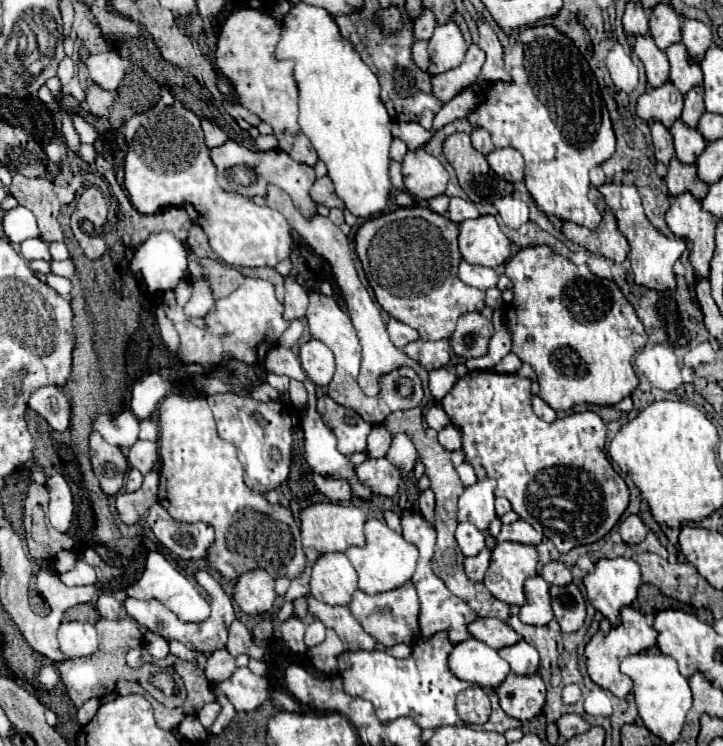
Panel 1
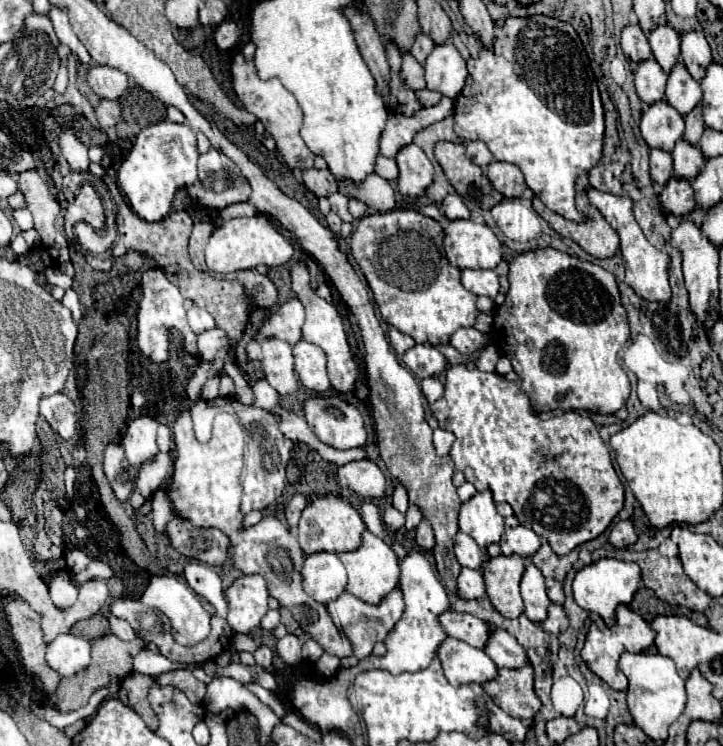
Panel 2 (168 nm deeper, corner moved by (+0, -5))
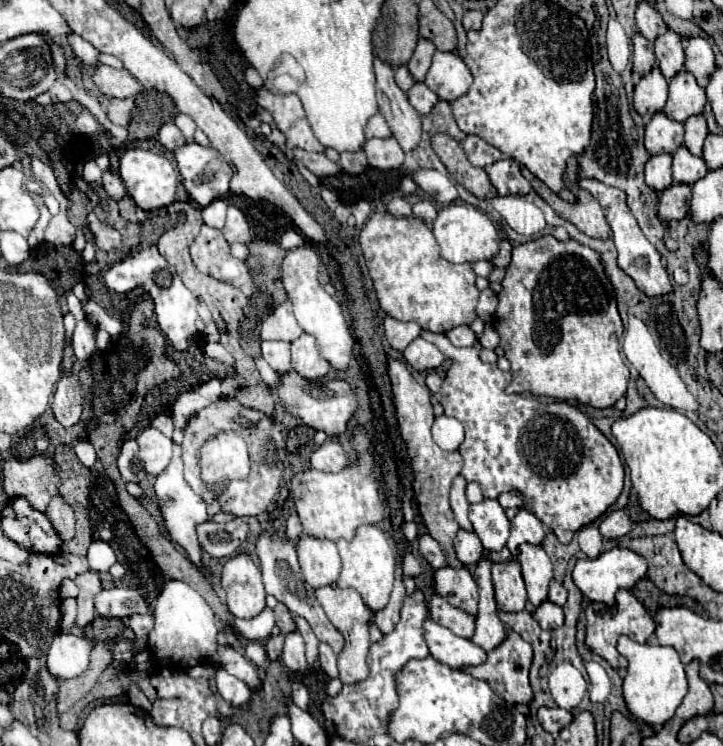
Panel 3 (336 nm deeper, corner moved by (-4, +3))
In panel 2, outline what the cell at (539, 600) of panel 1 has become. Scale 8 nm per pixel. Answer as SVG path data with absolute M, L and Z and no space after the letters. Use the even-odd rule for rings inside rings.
M529 563L523 573L521 597L525 601L527 619L531 619L533 623L543 623L543 619L547 619L547 609L549 609L551 601L547 599L545 577L533 563Z

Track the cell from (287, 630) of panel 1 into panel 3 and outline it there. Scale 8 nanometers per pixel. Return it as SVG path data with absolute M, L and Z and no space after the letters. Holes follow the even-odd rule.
M293 631L285 637L285 647L283 647L281 659L291 671L305 671L309 667L309 663L305 659L305 643L303 643L303 637L299 631Z

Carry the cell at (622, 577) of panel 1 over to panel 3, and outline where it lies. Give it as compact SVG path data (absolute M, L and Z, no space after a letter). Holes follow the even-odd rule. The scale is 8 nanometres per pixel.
M613 547L613 549L605 551L603 555L599 555L597 559L579 559L573 569L573 581L585 597L589 597L591 601L607 603L611 607L615 593L621 587L631 589L639 579L645 577L645 573L647 573L647 561L641 555L633 553L631 549Z

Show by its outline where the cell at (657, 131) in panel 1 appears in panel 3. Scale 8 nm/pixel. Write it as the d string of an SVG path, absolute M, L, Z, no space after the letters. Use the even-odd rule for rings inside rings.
M653 155L645 165L645 183L655 191L671 187L671 155Z

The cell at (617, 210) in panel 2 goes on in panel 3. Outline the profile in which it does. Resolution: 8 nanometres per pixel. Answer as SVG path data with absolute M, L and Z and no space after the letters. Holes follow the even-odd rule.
M579 179L577 185L581 189L585 189L585 191L589 191L601 203L601 207L605 211L605 217L607 217L607 223L609 223L611 233L613 233L611 239L613 239L613 243L617 247L617 265L635 281L639 291L643 291L649 297L671 293L673 285L671 285L671 279L667 275L667 269L661 263L661 255L657 253L657 249L641 233L635 217L631 215L627 203L625 203L625 193L621 189L617 189L617 187L603 185L597 179Z

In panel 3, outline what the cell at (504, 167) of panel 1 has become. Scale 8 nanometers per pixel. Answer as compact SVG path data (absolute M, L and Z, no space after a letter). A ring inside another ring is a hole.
M501 159L485 171L499 195L527 195L531 191L531 183L521 175L519 163L513 159Z

